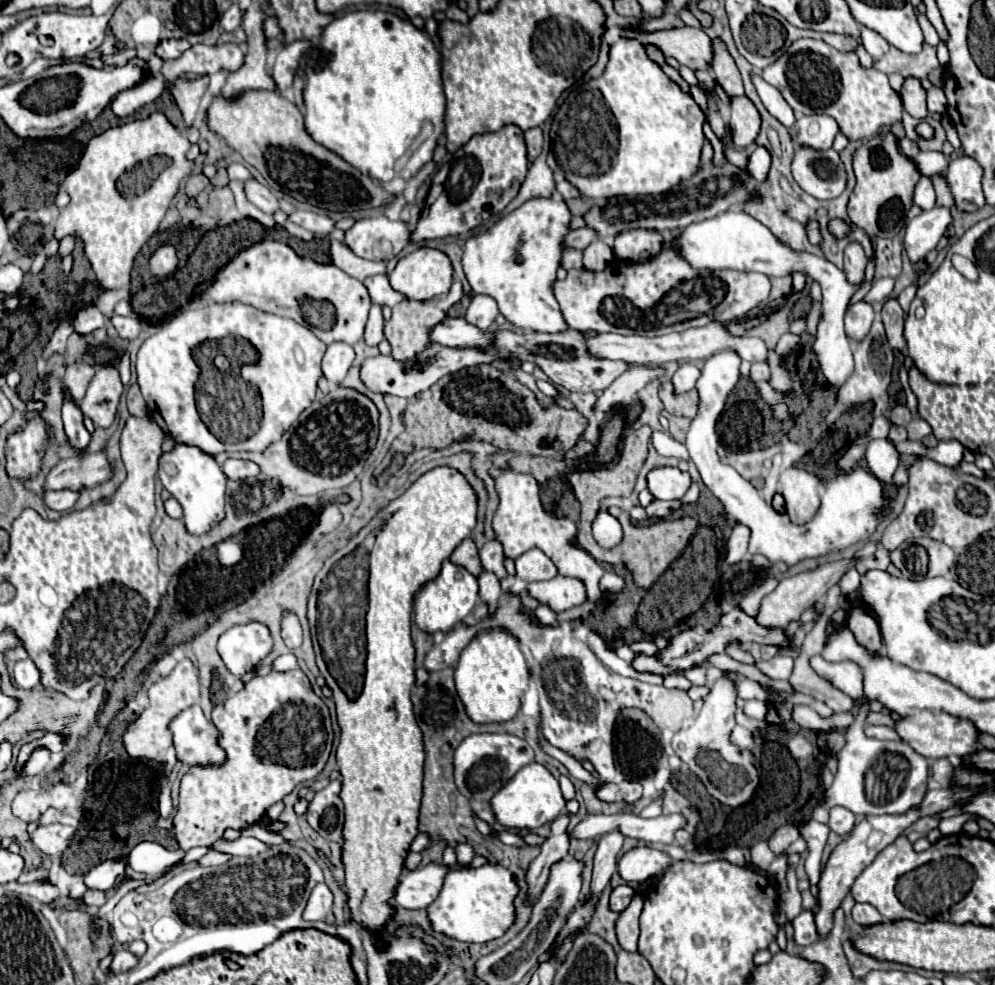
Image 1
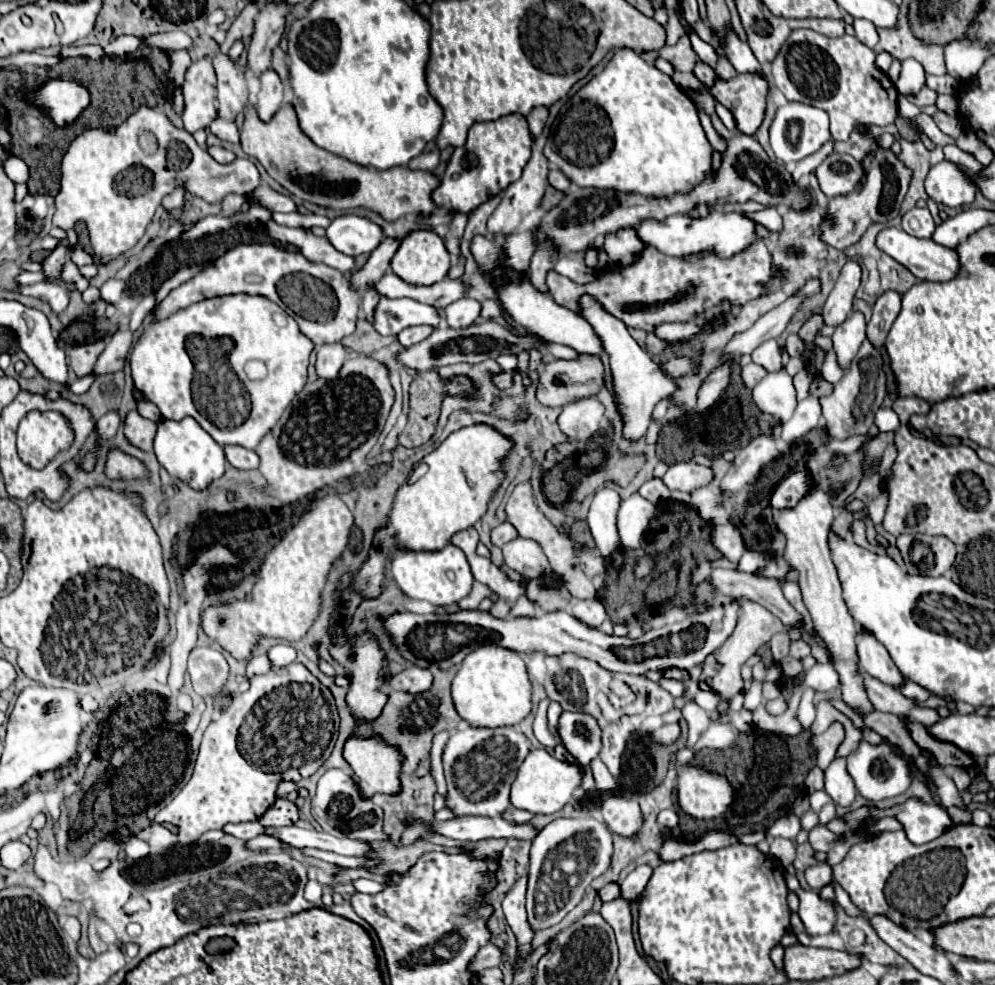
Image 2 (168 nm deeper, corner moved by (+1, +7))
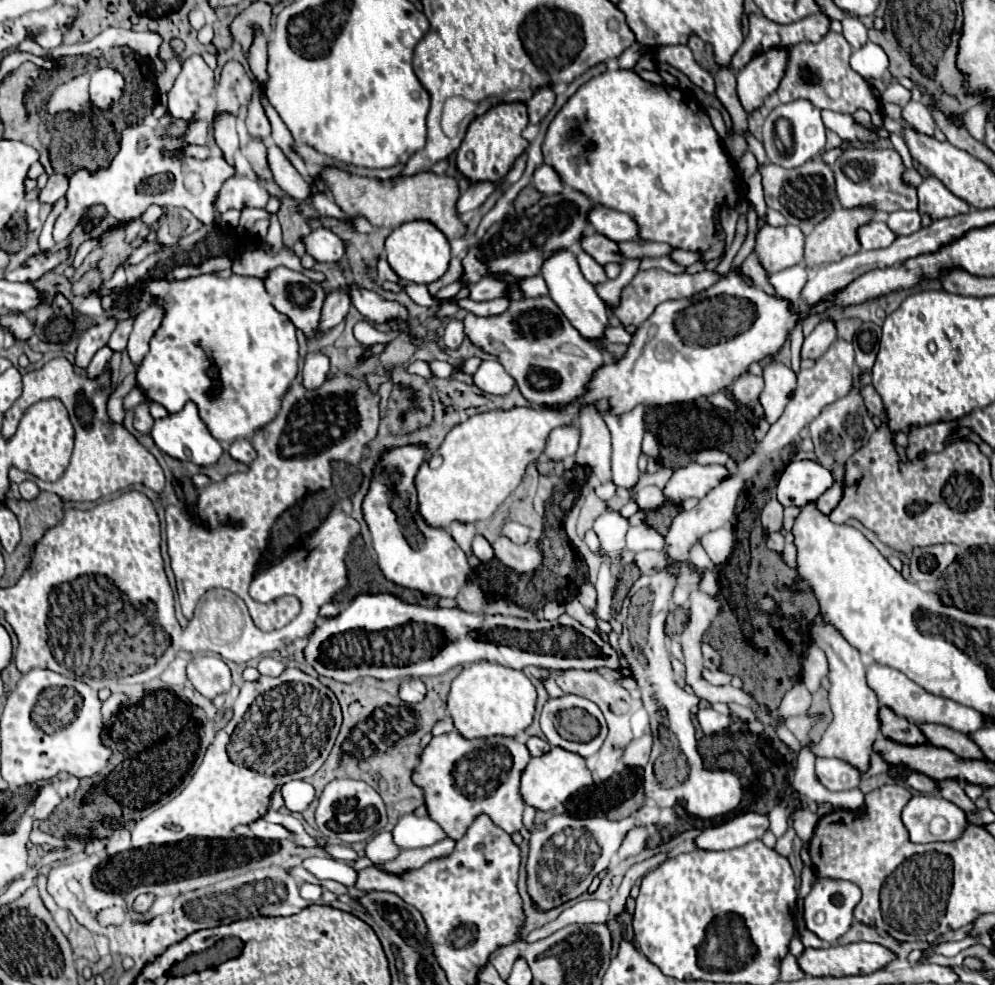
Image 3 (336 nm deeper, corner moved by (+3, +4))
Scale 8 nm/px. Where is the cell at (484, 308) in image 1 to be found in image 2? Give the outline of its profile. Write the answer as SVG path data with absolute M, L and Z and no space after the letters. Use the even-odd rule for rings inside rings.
M464 296L452 302L450 306L446 306L444 314L450 328L466 328L476 322L476 318L480 316L480 310L482 310L482 304L478 300Z

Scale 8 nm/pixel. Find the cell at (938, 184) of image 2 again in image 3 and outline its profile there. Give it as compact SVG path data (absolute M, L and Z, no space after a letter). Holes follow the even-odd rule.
M926 177L917 188L918 211L921 215L928 214L932 221L962 215L970 211L970 205L950 193L942 181L936 177Z

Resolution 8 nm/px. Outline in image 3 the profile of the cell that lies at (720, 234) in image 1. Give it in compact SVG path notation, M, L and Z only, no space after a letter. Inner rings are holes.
M597 204L587 214L587 217L591 233L600 233L616 243L638 239L638 225L626 213Z

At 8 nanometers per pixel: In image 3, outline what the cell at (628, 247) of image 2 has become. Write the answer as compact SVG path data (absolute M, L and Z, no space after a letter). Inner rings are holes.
M592 233L592 235L582 237L582 243L580 245L600 265L606 265L606 263L612 263L612 261L616 261L616 263L622 261L622 255L618 251L618 245L614 241L610 241L610 239L606 239L600 233Z

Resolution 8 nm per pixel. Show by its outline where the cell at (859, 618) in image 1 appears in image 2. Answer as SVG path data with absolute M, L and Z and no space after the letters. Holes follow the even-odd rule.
M864 632L856 644L858 648L858 660L860 668L868 672L870 676L878 678L880 682L888 686L900 686L902 684L902 674L894 666L888 650L868 632Z

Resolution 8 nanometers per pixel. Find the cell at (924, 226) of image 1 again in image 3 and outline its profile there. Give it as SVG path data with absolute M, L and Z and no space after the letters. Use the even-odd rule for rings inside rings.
M898 210L888 215L886 225L896 233L896 235L912 235L914 231L920 229L920 215L918 211Z

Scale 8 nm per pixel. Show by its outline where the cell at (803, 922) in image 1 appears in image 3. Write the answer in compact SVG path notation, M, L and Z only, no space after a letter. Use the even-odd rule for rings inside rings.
M816 879L812 885L812 891L804 899L804 921L806 927L816 933L822 941L836 943L850 927L854 921L854 907L860 903L862 891L858 885L842 879Z

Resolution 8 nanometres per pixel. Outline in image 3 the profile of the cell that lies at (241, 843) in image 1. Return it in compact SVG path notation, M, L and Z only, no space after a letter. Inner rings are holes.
M408 813L398 821L398 825L392 831L392 837L400 849L414 849L434 845L436 841L444 839L446 833L432 819Z

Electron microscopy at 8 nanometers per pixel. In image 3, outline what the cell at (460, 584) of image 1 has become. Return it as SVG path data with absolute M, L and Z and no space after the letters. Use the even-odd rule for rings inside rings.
M426 445L386 449L374 467L374 479L370 481L370 489L362 501L362 515L372 535L378 567L386 579L394 581L400 587L418 589L428 595L456 597L458 589L466 583L466 577L470 573L466 555L454 543L448 529L430 527L416 511L418 495L414 477L426 455Z

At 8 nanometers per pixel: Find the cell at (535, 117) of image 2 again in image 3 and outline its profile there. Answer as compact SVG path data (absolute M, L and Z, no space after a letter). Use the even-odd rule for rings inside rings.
M540 87L526 105L528 105L530 123L542 121L542 117L544 117L544 115L550 111L550 107L554 105L554 91L552 91L552 87Z

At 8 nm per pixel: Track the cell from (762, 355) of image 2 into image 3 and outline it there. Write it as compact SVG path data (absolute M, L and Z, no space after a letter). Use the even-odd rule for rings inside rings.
M772 361L764 367L764 381L766 387L760 395L760 403L766 413L768 423L776 423L790 401L790 393L796 389L796 375L790 367Z

